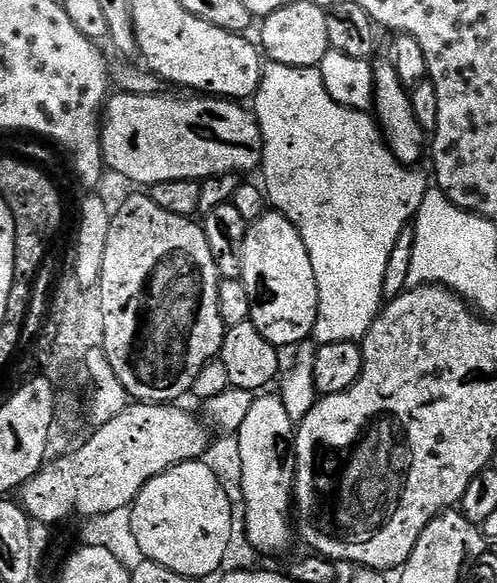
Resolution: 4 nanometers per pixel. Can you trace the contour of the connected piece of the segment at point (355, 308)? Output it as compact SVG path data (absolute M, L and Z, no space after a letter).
M277 61L271 62L265 68L260 86L254 98L254 116L260 125L262 139L264 140L264 160L262 162L262 188L266 194L266 201L275 212L280 213L302 235L302 243L306 243L306 251L310 251L310 263L314 267L314 279L318 279L318 319L312 328L312 337L317 346L326 343L342 343L343 341L359 342L370 331L374 319L380 314L382 306L385 304L382 295L382 283L386 280L386 263L390 260L390 255L394 251L394 243L398 243L398 235L402 235L404 229L413 224L417 211L422 207L422 199L430 188L430 181L423 177L416 167L409 167L388 150L388 145L384 141L384 135L380 132L379 124L373 116L367 113L359 113L350 107L342 107L342 103L334 103L330 99L330 91L326 91L326 83L322 83L322 75L319 68L298 69L296 67L286 67Z

